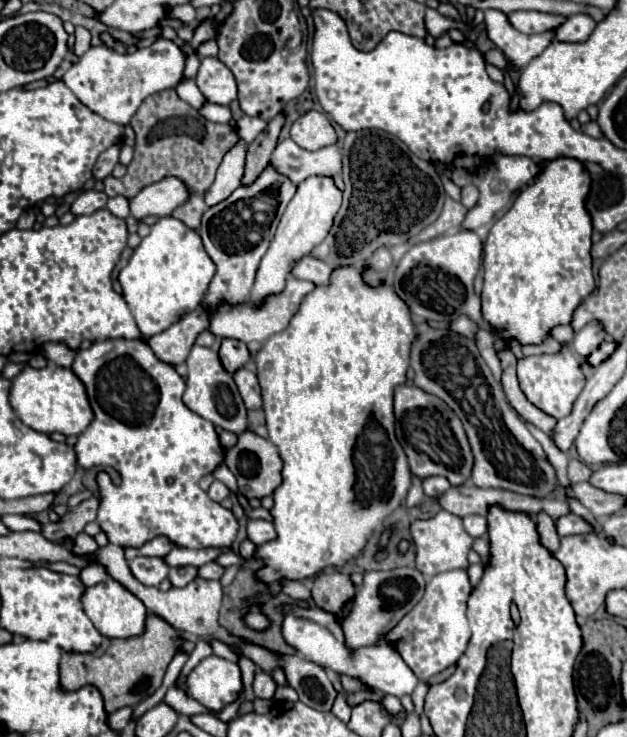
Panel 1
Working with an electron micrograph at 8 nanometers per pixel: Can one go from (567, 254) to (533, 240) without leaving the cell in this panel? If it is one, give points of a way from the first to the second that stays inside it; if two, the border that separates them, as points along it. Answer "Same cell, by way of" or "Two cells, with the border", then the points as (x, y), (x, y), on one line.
Same cell, by way of (549, 247)

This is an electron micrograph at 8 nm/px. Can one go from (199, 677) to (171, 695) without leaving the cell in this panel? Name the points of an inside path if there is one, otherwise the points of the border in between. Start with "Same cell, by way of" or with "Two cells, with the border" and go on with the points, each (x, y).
Two cells, with the border (186, 678), (185, 689), (187, 693), (200, 702), (202, 706), (205, 706), (208, 712)

